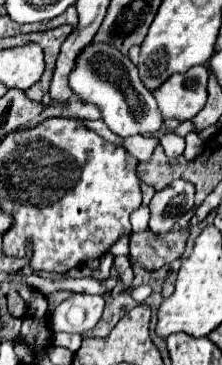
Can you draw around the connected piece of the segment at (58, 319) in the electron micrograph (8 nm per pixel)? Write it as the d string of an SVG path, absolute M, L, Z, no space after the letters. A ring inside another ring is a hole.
M74 294L52 312L52 330L78 334L88 332L98 324L104 304L104 296Z

